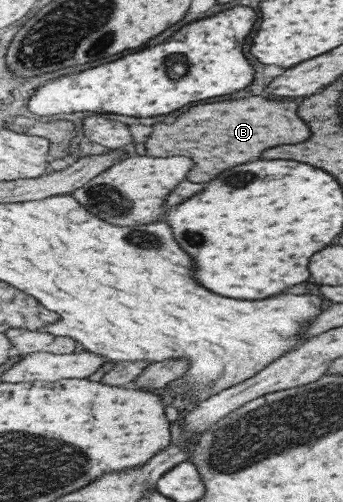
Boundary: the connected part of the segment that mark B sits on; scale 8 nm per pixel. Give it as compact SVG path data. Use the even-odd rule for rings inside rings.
M265 97L199 105L183 113L177 121L171 121L171 125L159 125L159 133L151 137L151 153L155 153L155 157L167 157L167 153L191 153L199 163L191 171L189 181L211 181L235 165L257 161L269 147L307 141L311 129L297 115L299 105L301 101L275 101Z

